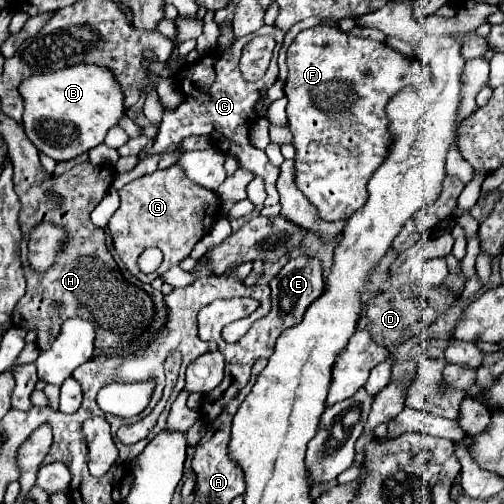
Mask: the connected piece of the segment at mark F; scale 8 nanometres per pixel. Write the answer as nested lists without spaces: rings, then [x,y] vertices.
[[[315,26],[315,28],[299,32],[297,38],[293,40],[293,44],[287,50],[287,64],[289,64],[289,76],[285,80],[285,96],[289,100],[287,120],[289,120],[289,130],[293,134],[293,146],[295,146],[295,186],[301,188],[301,192],[317,208],[317,212],[323,220],[347,220],[353,212],[357,212],[361,206],[365,206],[365,202],[367,202],[367,182],[375,174],[375,170],[385,162],[385,158],[389,156],[391,132],[389,132],[389,120],[387,120],[387,114],[385,114],[385,106],[389,104],[389,100],[401,88],[405,88],[405,86],[423,86],[425,82],[429,82],[429,66],[421,66],[421,62],[417,62],[417,56],[411,56],[411,58],[403,56],[397,50],[393,50],[391,46],[387,46],[385,42],[355,38],[355,36],[349,36],[349,34],[341,32],[335,26]]]

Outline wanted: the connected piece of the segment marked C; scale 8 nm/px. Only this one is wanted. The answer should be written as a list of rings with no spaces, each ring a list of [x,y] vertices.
[[[263,26],[260,33],[250,34],[247,38],[235,40],[231,52],[225,54],[225,56],[217,56],[217,58],[215,56],[203,56],[195,64],[185,64],[181,68],[177,78],[181,80],[185,102],[175,112],[163,114],[163,122],[159,124],[159,132],[157,132],[153,150],[159,154],[169,144],[177,144],[191,134],[209,136],[217,150],[221,150],[223,154],[231,154],[243,168],[251,170],[255,176],[261,176],[265,180],[267,198],[265,198],[263,204],[273,206],[273,204],[279,204],[279,194],[277,194],[277,188],[275,188],[275,182],[279,178],[279,168],[269,162],[269,158],[265,156],[263,150],[257,150],[249,144],[249,128],[257,120],[255,104],[271,88],[271,82],[277,80],[277,72],[265,72],[265,76],[261,80],[247,82],[247,80],[243,80],[243,76],[239,72],[239,58],[241,58],[243,46],[254,36],[269,35],[275,38],[275,42],[283,42],[285,32],[281,32],[275,26]]]

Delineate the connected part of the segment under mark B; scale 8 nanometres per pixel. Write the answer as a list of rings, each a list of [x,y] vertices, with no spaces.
[[[69,66],[49,74],[35,74],[21,82],[23,130],[39,152],[55,162],[73,160],[105,140],[109,128],[117,126],[123,110],[123,92],[113,72],[101,66]]]

